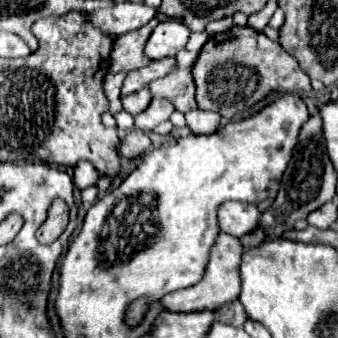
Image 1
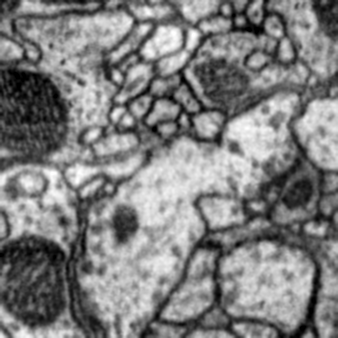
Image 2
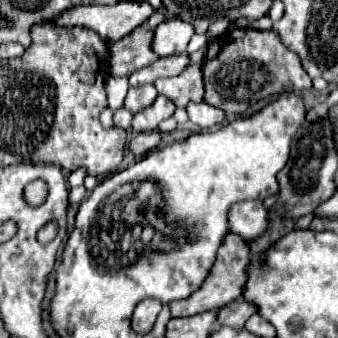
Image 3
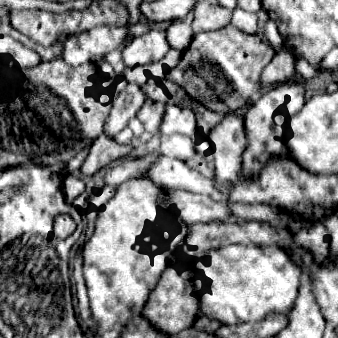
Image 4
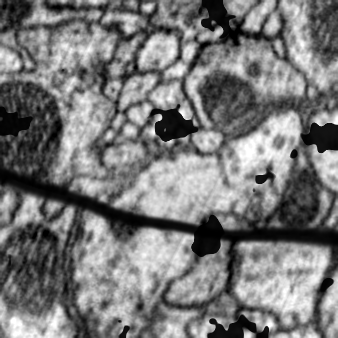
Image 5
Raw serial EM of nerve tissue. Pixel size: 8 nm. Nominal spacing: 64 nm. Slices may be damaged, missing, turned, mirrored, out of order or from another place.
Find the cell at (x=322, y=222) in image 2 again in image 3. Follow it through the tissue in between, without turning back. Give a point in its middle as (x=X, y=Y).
(x=334, y=205)

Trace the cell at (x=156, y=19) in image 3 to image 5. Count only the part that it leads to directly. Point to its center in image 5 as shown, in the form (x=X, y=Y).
(x=125, y=65)

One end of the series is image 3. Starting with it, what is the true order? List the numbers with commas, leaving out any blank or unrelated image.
3, 1, 5, 2, 4

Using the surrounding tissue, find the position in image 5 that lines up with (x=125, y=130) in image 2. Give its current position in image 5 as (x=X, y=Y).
(x=128, y=141)

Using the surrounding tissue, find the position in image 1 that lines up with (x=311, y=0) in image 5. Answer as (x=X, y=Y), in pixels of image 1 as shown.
(x=311, y=1)

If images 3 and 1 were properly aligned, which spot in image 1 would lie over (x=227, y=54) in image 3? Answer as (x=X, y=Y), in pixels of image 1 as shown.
(x=227, y=53)

